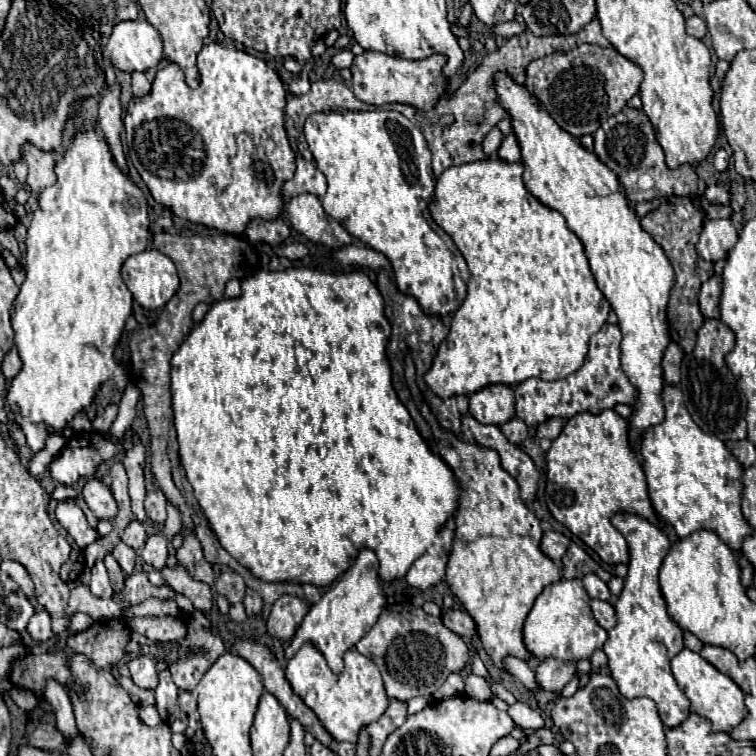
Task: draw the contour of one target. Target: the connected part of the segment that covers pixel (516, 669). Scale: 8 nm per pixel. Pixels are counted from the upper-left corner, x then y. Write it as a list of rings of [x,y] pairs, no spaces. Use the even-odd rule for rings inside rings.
[[[505,656],[503,668],[505,668],[509,674],[517,676],[529,690],[537,690],[537,686],[535,686],[535,674],[533,674],[533,670],[527,666],[525,660],[515,658],[515,656]]]

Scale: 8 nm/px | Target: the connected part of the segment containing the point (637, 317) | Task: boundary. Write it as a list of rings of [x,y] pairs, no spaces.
[[[495,74],[495,90],[513,120],[513,132],[521,146],[521,162],[525,164],[523,180],[527,190],[545,206],[565,216],[569,230],[583,242],[599,290],[619,318],[623,332],[621,366],[639,392],[629,420],[631,440],[639,446],[641,432],[647,426],[655,426],[655,422],[663,422],[659,394],[663,390],[661,358],[669,344],[665,310],[671,286],[675,284],[671,262],[663,254],[663,248],[641,228],[615,174],[593,152],[581,148],[579,140],[571,138],[565,130],[559,130],[555,120],[539,106],[537,98],[525,86],[507,78],[507,74]]]

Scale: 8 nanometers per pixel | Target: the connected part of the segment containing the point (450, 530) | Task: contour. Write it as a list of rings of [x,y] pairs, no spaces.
[[[453,518],[443,526],[443,530],[439,532],[433,550],[419,556],[413,566],[409,568],[405,580],[411,588],[417,590],[429,590],[435,584],[439,584],[445,576],[445,566],[449,560],[449,552],[451,552],[451,544],[455,538],[455,522]]]

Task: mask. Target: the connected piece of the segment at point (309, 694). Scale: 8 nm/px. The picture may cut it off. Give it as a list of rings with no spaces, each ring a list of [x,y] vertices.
[[[305,644],[287,664],[285,676],[295,690],[297,696],[315,712],[323,728],[335,738],[335,740],[347,740],[357,742],[359,730],[375,720],[379,720],[387,706],[389,698],[383,688],[381,674],[377,666],[363,654],[359,654],[355,648],[345,652],[345,670],[341,674],[333,674],[323,658],[323,654],[313,646]]]

